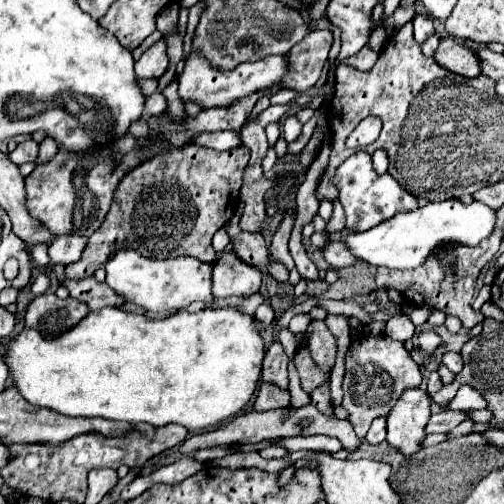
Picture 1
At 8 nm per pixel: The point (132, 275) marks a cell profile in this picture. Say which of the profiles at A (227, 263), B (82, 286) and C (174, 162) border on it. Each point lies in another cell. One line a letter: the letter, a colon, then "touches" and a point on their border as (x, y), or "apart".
A: touches (211, 282)
B: touches (115, 291)
C: touches (157, 258)

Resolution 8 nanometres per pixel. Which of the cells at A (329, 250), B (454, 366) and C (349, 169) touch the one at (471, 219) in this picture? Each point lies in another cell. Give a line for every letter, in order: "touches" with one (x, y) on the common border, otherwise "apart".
A: touches (348, 250)
B: apart
C: touches (384, 220)

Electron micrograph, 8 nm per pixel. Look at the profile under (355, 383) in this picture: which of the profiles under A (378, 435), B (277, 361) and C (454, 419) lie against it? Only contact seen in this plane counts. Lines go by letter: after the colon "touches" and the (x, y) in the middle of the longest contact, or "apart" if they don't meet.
A: touches (372, 423)
B: apart
C: apart

